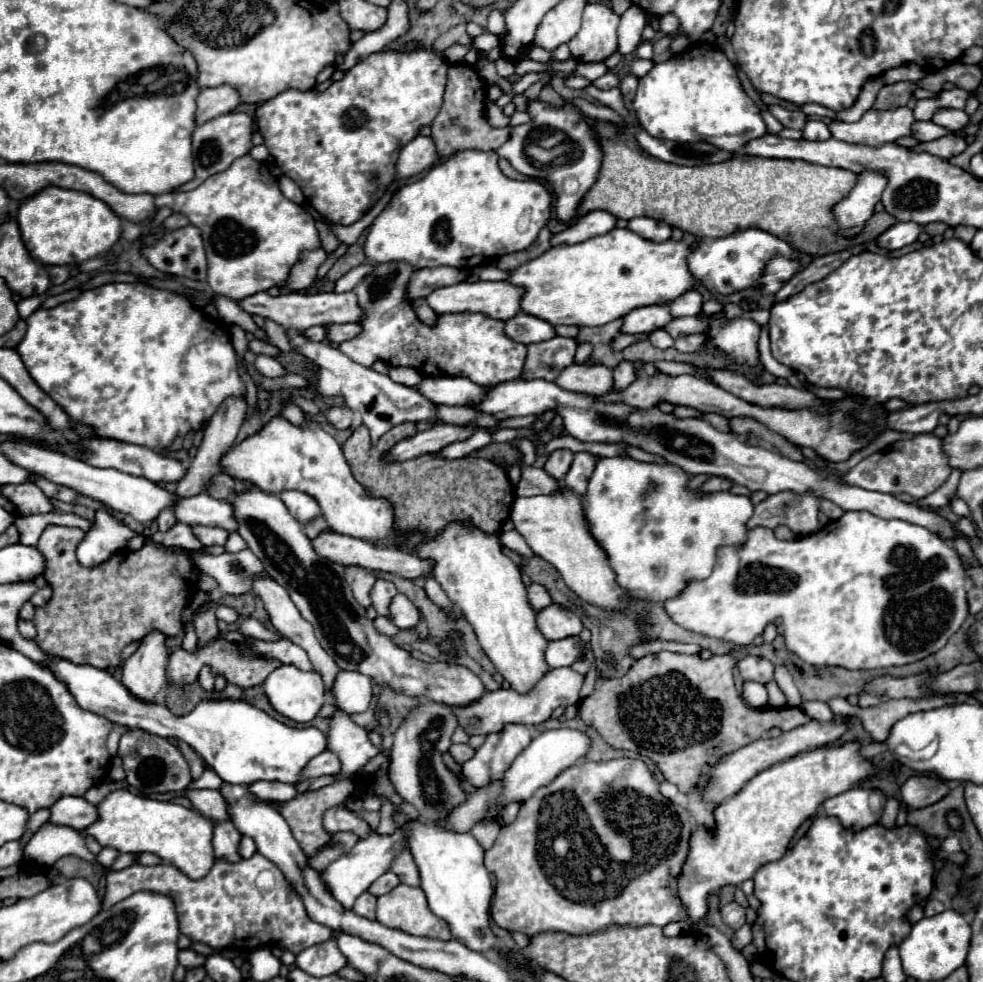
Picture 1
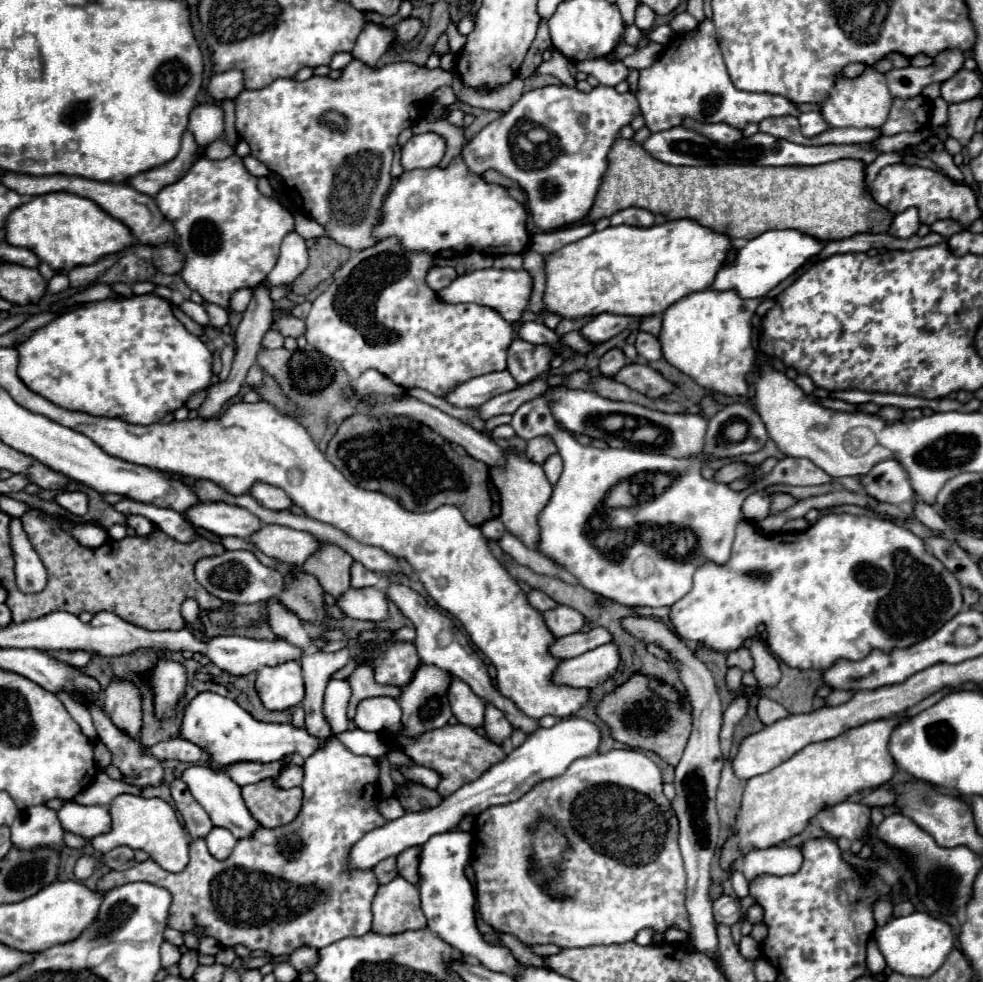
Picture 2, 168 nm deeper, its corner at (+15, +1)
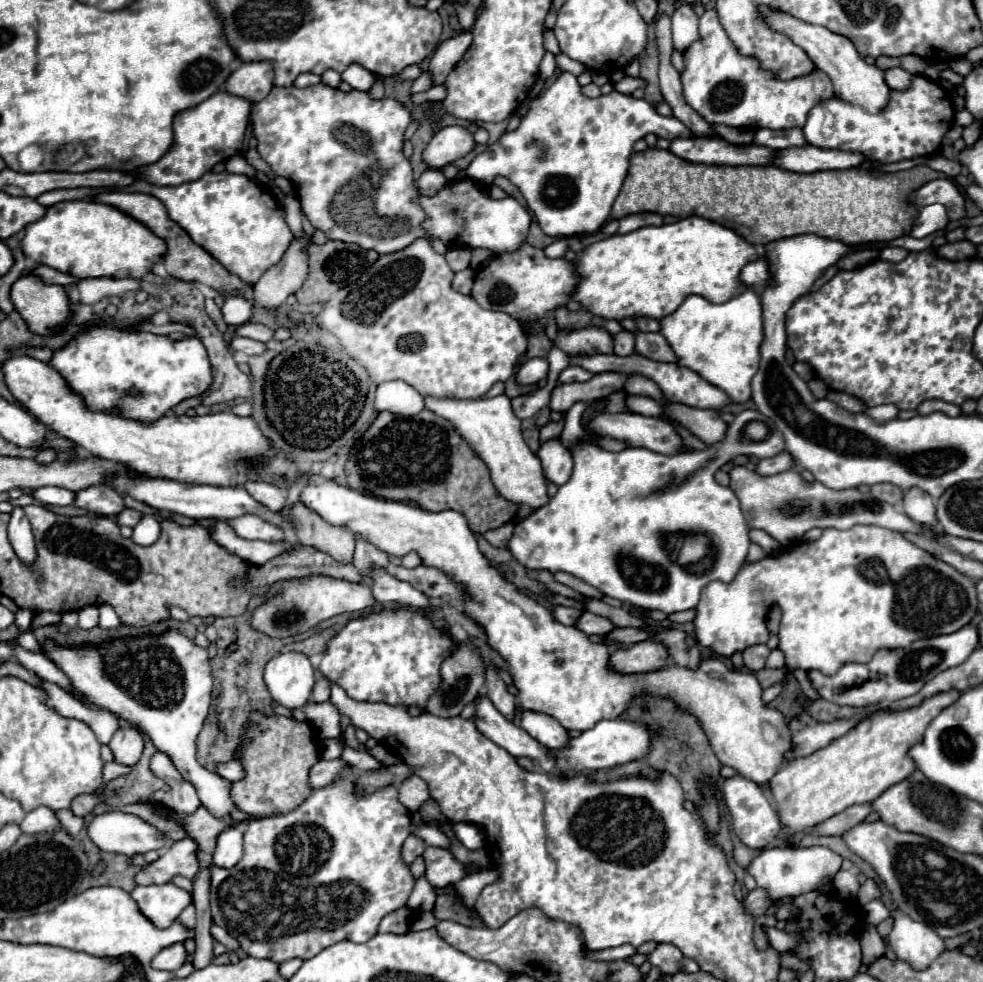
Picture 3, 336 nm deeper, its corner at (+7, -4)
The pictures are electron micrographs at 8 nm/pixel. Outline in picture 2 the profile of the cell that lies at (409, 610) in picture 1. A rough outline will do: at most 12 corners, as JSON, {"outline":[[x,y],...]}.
{"outline":[[348,589],[336,605],[354,619],[384,621],[388,597],[374,589]]}

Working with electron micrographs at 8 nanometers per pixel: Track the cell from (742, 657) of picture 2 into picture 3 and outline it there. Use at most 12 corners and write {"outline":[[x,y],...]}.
{"outline":[[766,644],[750,646],[742,652],[744,666],[762,670],[770,650]]}

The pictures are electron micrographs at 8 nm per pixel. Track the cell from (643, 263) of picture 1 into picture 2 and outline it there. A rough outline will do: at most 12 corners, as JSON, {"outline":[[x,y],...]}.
{"outline":[[692,219],[546,257],[546,311],[662,315],[734,243]]}

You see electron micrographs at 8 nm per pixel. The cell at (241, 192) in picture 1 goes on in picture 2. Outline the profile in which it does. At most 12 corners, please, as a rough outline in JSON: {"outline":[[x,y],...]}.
{"outline":[[238,155],[200,157],[156,205],[182,279],[228,309],[294,217]]}

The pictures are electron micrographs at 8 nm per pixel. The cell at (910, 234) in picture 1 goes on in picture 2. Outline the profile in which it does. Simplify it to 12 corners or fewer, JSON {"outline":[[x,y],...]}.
{"outline":[[918,209],[894,217],[890,235],[908,239],[920,225]]}

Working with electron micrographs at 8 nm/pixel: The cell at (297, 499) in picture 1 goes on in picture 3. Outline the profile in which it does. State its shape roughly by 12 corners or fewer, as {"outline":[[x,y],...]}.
{"outline":[[246,482],[254,500],[280,512],[284,490],[268,482]]}

